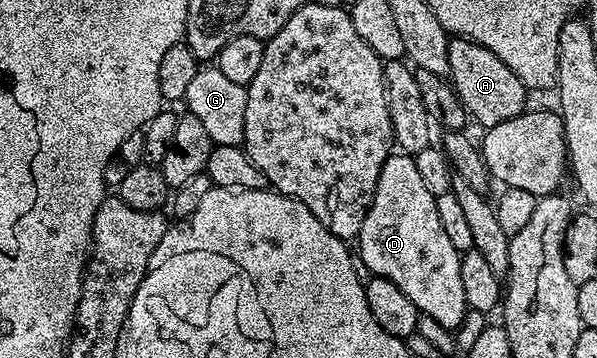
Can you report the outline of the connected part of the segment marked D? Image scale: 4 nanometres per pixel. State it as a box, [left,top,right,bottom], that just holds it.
[356,151,468,331]

